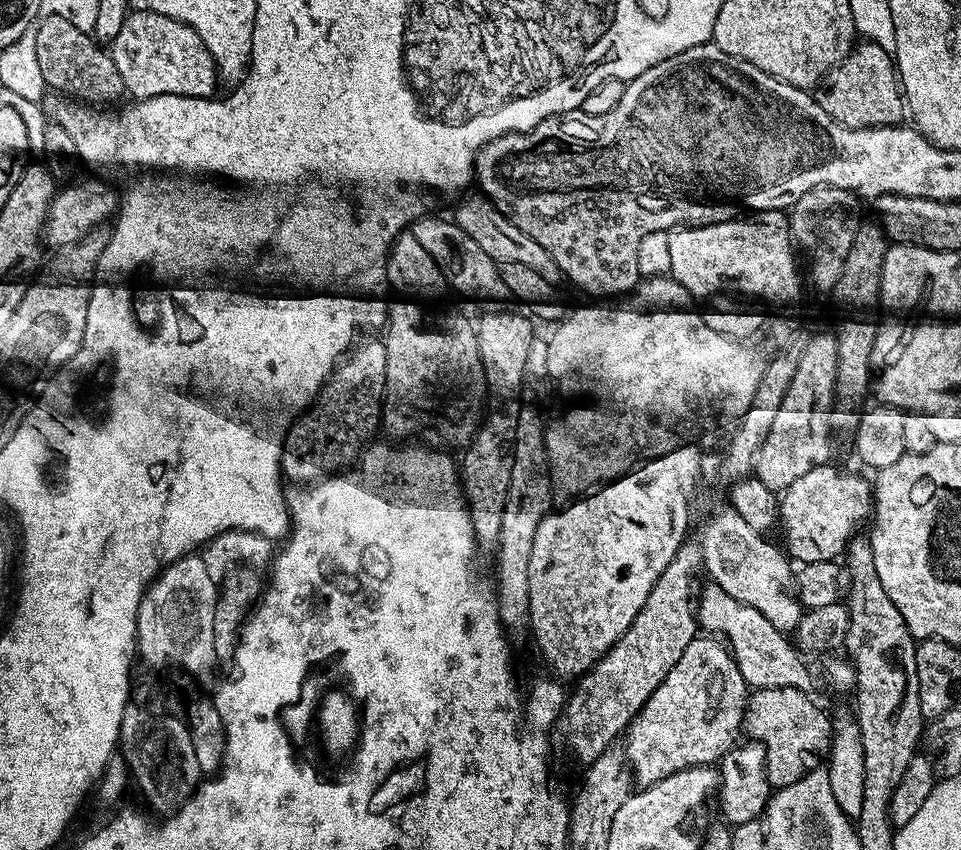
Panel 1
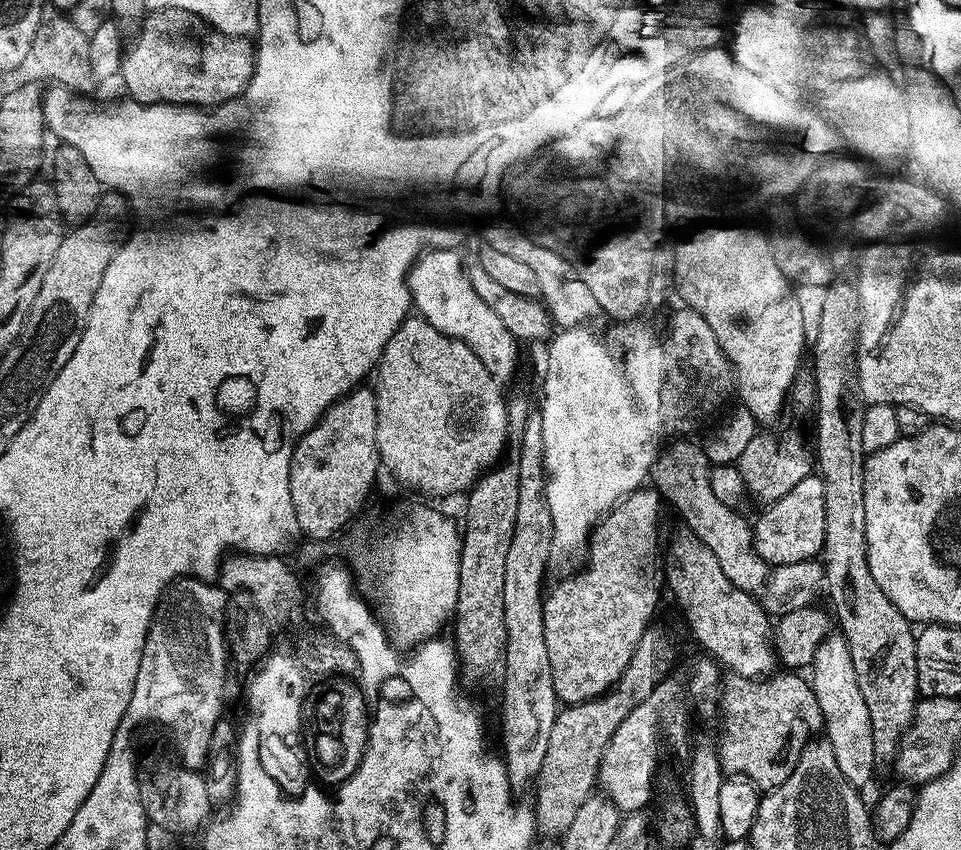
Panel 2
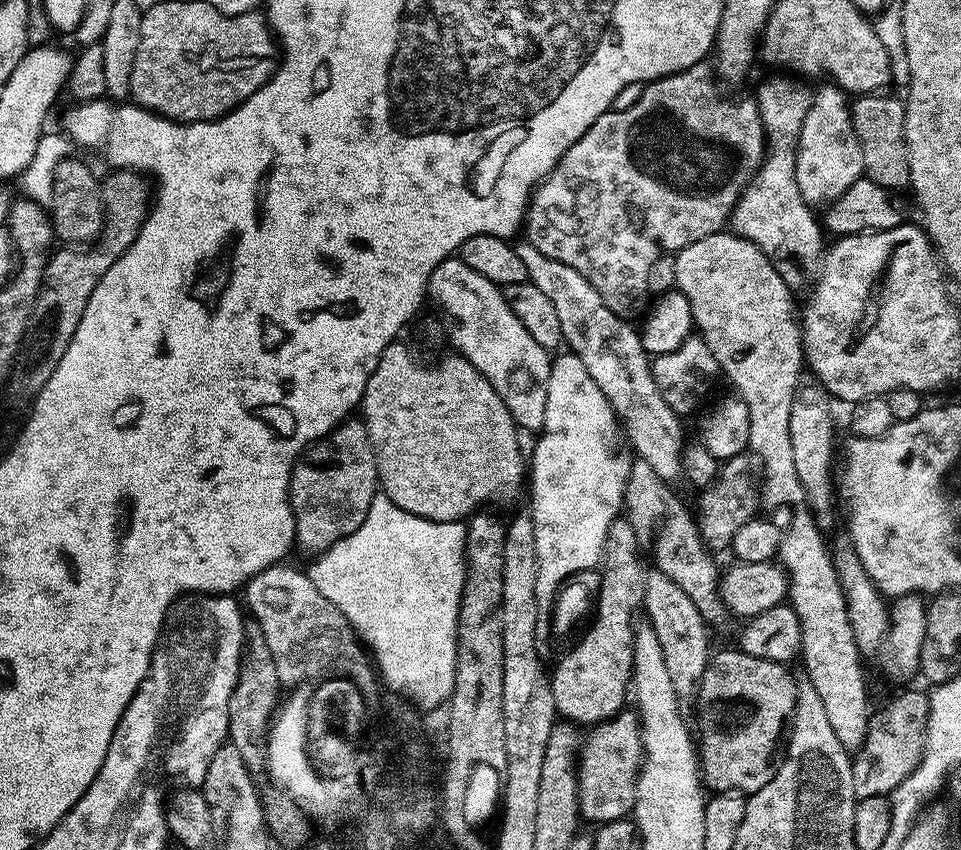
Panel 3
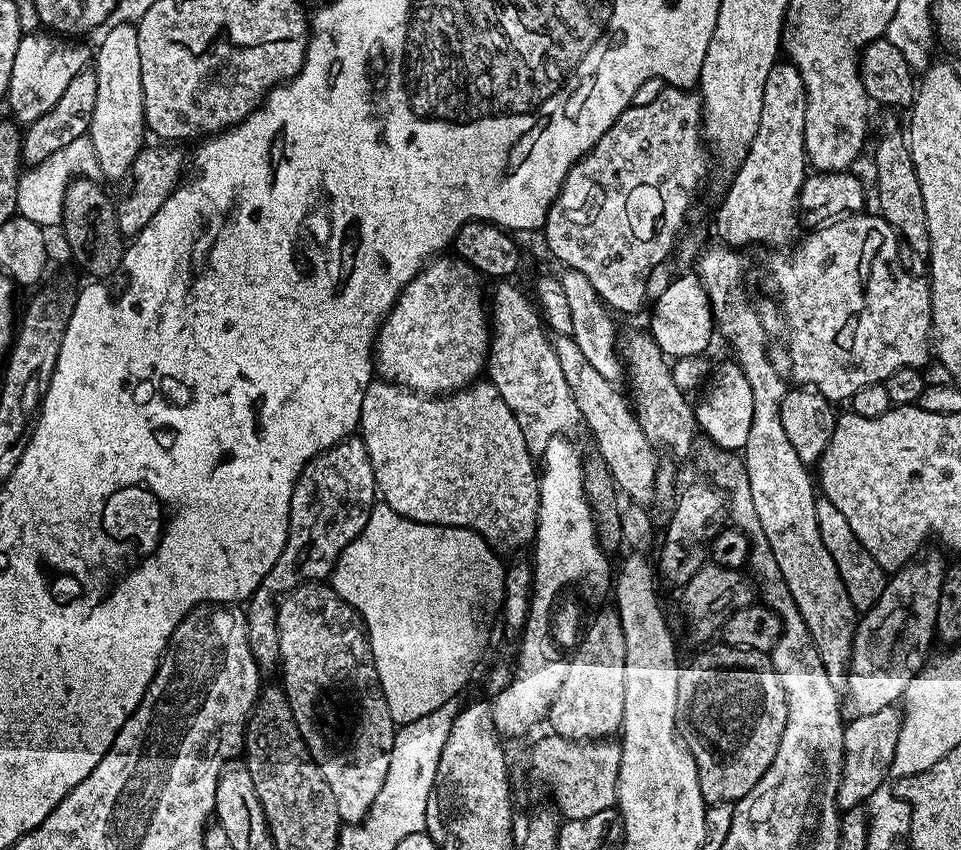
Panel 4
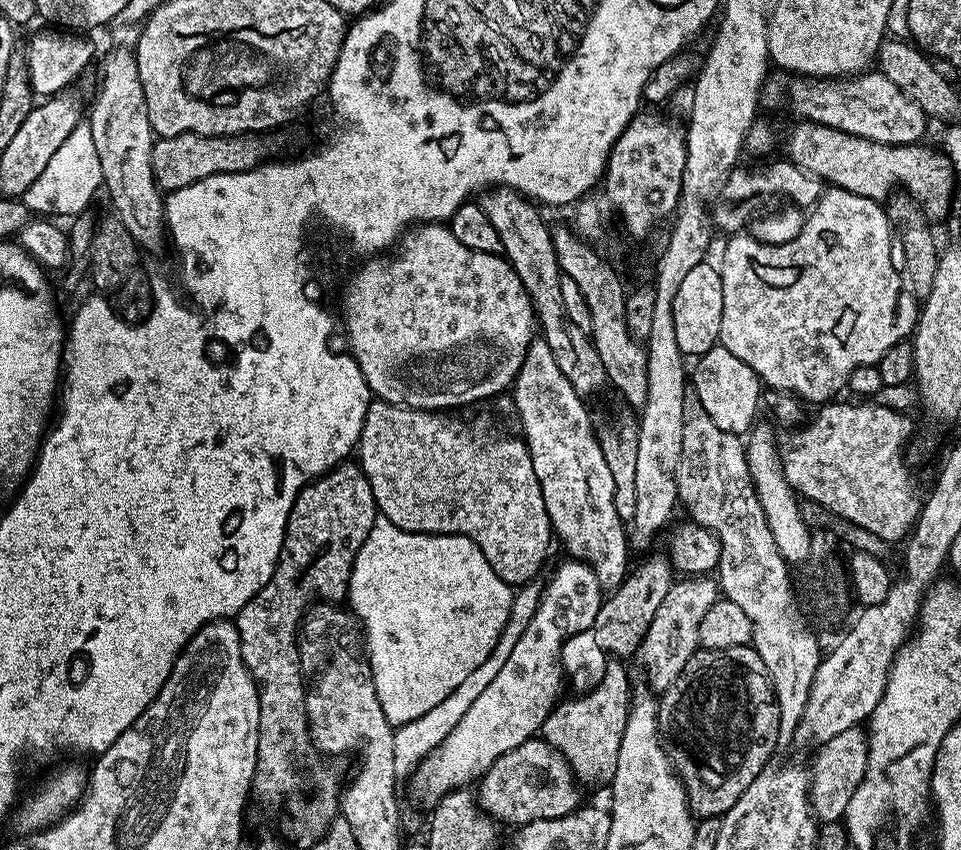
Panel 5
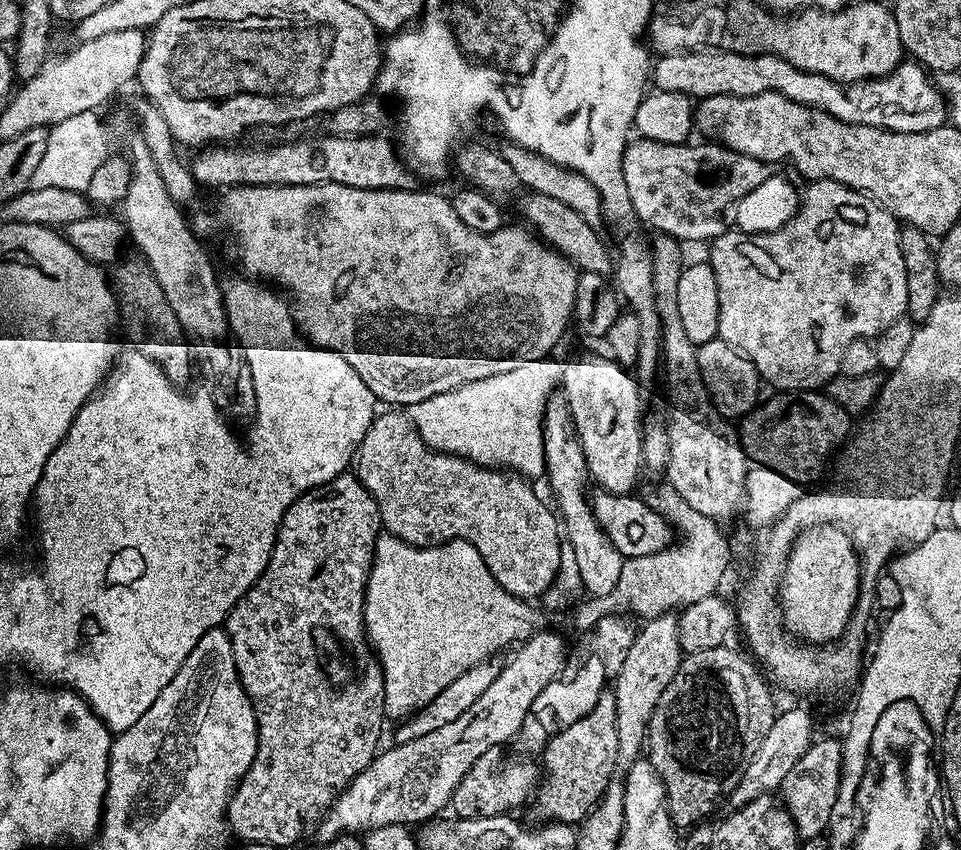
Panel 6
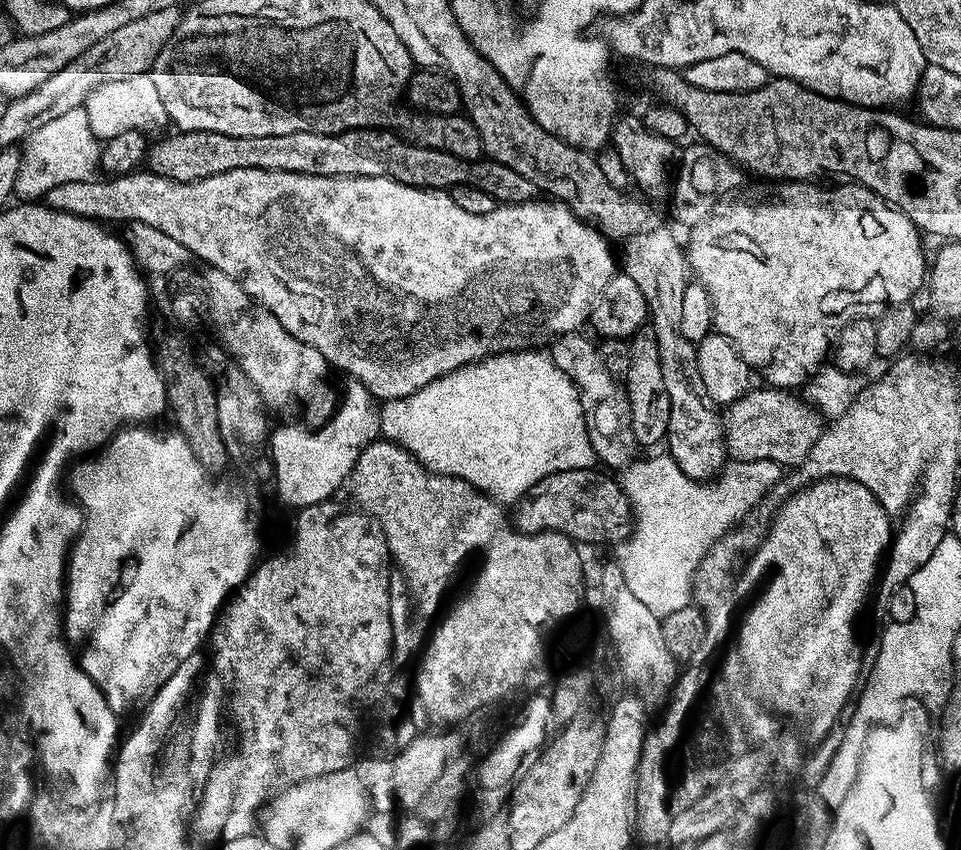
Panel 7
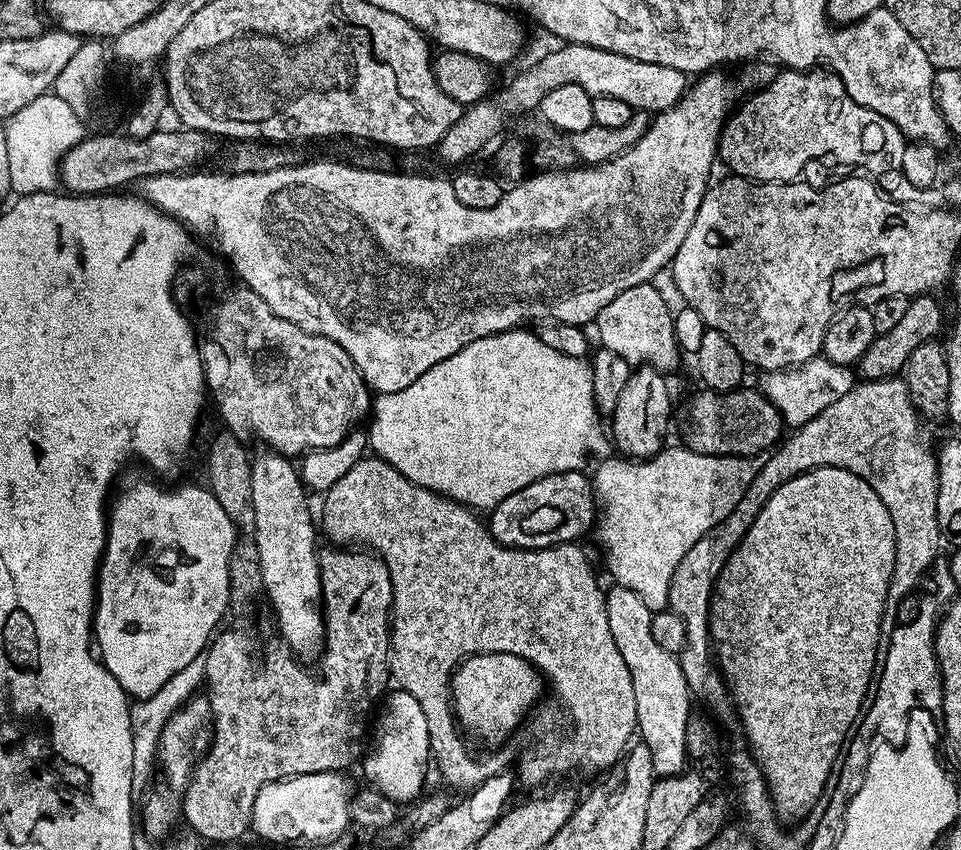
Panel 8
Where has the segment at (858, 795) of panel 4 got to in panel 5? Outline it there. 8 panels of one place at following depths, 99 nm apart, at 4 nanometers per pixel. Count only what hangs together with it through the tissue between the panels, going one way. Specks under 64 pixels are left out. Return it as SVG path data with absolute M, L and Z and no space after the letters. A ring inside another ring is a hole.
M857 726L850 730L842 730L842 734L834 734L826 743L815 749L816 757L810 763L810 775L808 777L808 799L812 805L813 813L820 822L843 821L846 806L850 806L850 797L854 790L858 790L858 782L866 774L868 737L863 727Z

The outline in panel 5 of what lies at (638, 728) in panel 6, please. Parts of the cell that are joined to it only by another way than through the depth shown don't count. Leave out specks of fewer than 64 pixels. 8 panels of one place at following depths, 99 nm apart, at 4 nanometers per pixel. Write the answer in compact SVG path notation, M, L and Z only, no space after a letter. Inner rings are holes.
M692 574L677 579L670 586L666 598L662 598L662 606L658 606L646 634L640 640L638 649L640 664L648 675L648 684L653 688L653 693L663 694L678 678L678 674L682 674L686 662L690 662L690 658L698 651L698 626L706 610L714 606L717 598L717 581L708 574Z

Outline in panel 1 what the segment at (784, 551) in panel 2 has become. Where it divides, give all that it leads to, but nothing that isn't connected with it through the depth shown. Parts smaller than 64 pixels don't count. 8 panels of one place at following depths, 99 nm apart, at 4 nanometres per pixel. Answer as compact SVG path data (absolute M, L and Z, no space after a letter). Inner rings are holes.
M827 463L810 470L810 474L802 474L798 482L784 489L778 504L778 524L784 527L783 547L787 555L793 561L800 560L801 565L835 561L859 529L856 527L863 520L865 523L872 511L873 485L869 481L867 484L860 476L846 477L832 467Z

